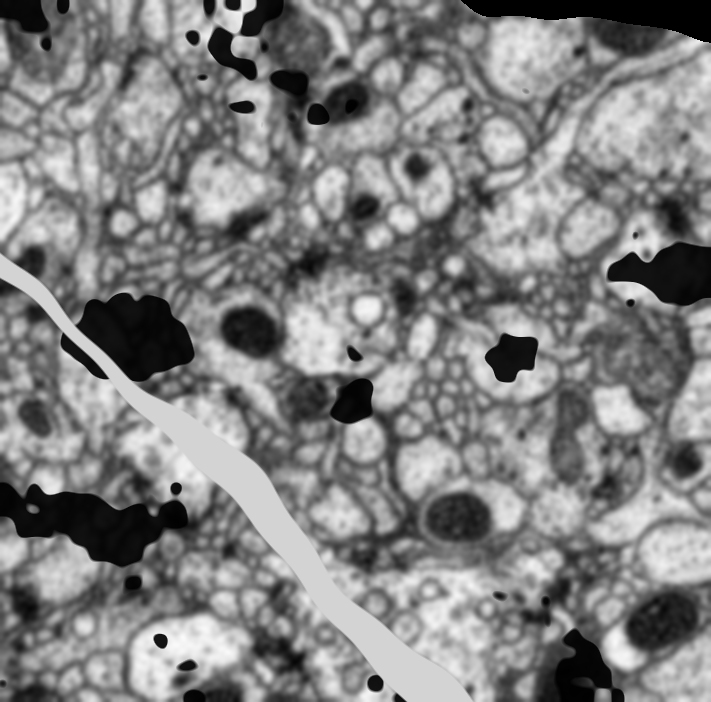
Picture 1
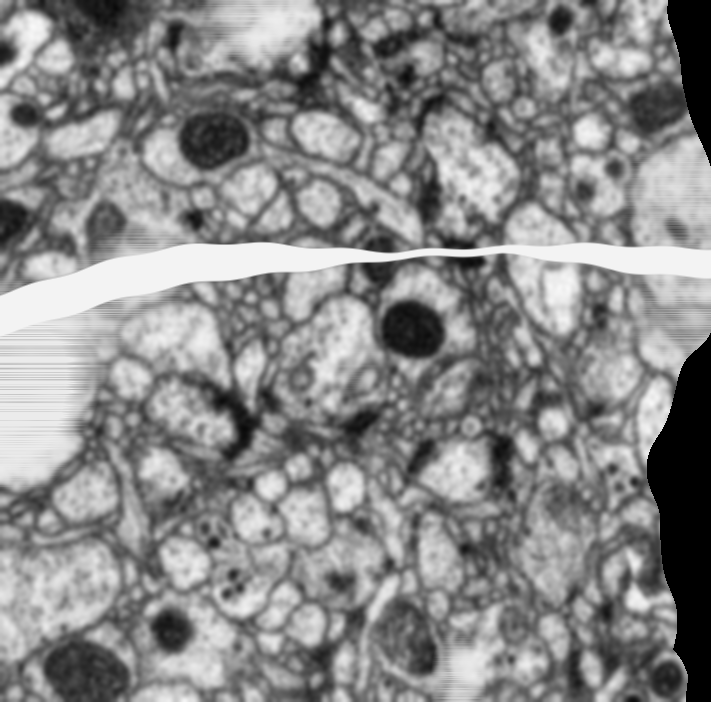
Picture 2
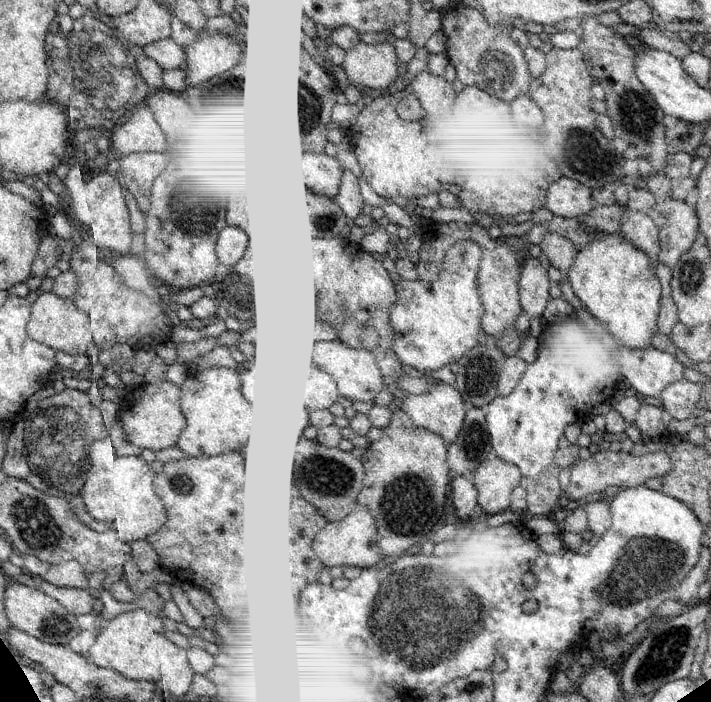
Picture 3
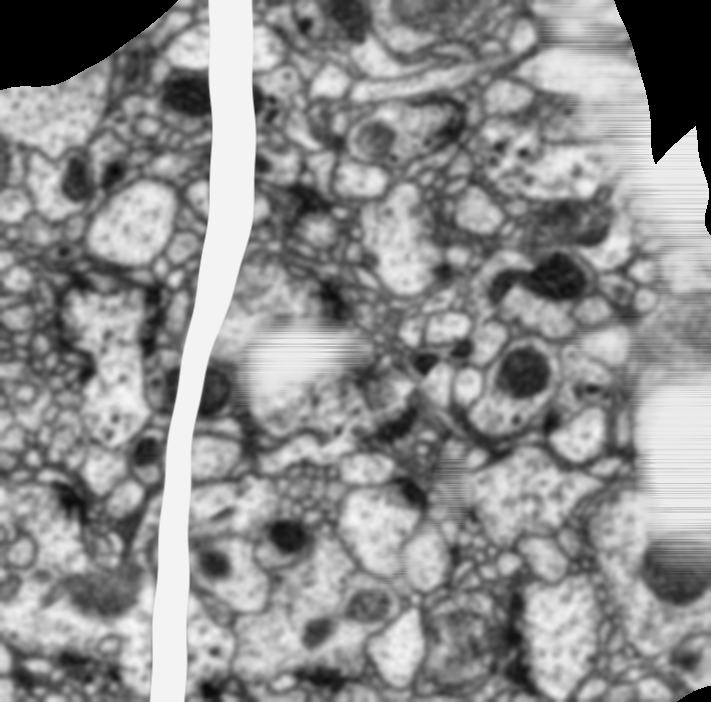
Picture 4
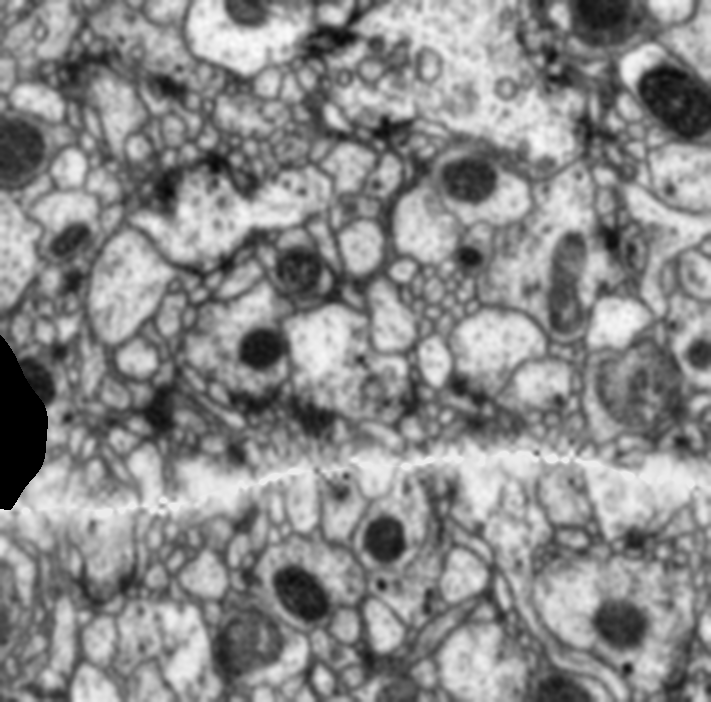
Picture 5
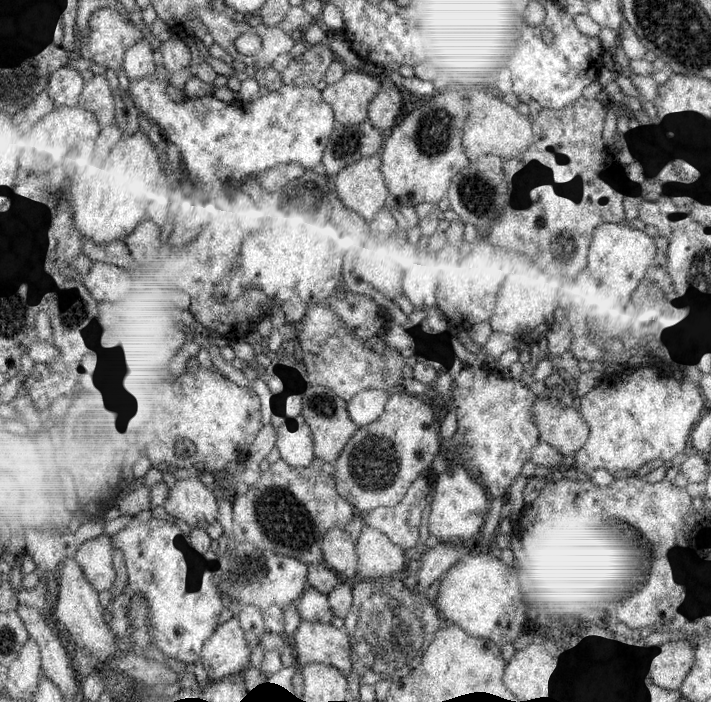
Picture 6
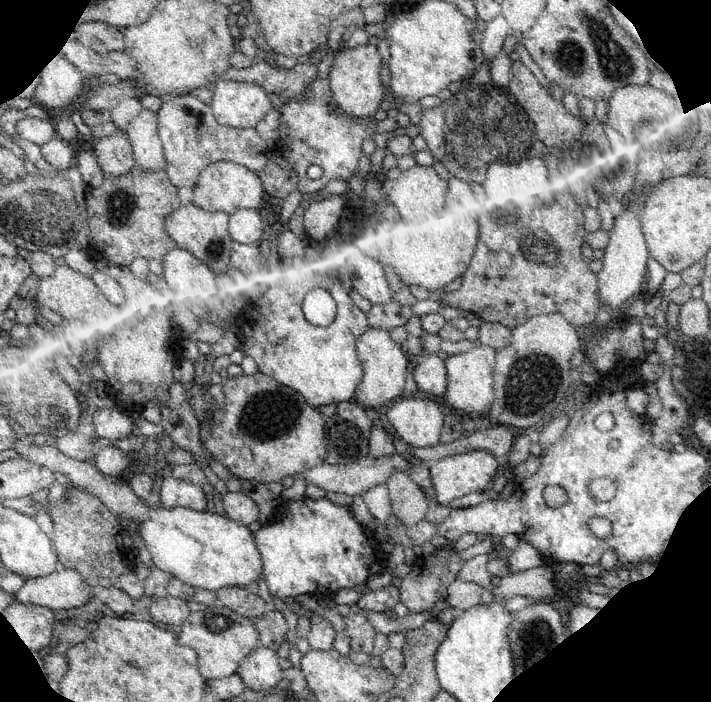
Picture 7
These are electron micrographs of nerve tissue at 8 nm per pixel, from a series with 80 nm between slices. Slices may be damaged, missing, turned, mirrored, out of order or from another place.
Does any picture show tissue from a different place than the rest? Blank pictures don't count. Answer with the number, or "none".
none

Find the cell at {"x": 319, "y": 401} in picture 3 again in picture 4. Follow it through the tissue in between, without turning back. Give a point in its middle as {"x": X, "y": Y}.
{"x": 367, "y": 467}

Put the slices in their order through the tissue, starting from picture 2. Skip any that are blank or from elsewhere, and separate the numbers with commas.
2, 7, 1, 5, 4, 6, 3

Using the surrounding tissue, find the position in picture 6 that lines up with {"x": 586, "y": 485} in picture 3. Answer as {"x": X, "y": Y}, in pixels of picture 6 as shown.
{"x": 271, "y": 39}

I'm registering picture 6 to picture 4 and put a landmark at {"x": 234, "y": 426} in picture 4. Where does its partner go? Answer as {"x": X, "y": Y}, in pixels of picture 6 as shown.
{"x": 339, "y": 219}

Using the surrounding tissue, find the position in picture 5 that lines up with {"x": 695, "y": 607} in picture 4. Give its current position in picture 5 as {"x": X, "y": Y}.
{"x": 665, "y": 631}

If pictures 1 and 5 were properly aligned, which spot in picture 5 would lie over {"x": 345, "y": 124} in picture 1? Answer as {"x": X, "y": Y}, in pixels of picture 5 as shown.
{"x": 307, "y": 571}

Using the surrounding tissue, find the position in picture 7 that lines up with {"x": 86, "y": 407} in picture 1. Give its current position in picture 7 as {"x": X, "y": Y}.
{"x": 236, "y": 574}

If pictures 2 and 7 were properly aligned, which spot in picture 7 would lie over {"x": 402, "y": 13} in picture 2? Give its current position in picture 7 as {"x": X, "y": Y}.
{"x": 468, "y": 602}

